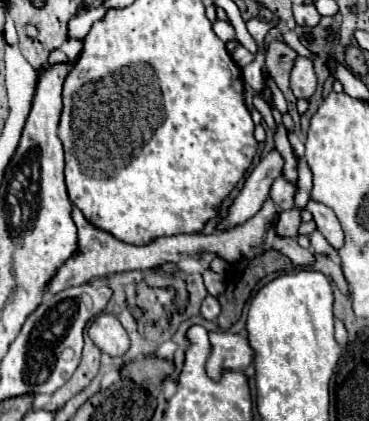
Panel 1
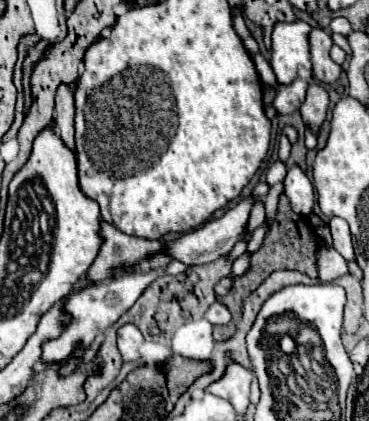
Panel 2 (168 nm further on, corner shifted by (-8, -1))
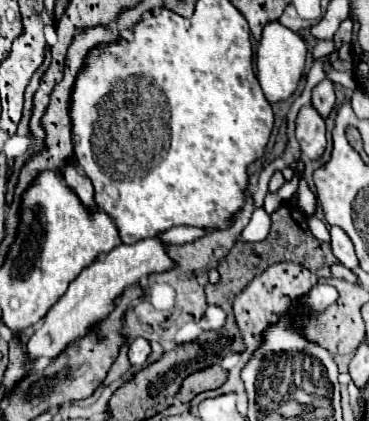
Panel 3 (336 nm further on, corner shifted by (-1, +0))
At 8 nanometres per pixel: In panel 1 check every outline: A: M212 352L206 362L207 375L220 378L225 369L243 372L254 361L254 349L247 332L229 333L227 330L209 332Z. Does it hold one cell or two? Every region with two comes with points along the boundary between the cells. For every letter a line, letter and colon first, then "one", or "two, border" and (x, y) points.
A: one

